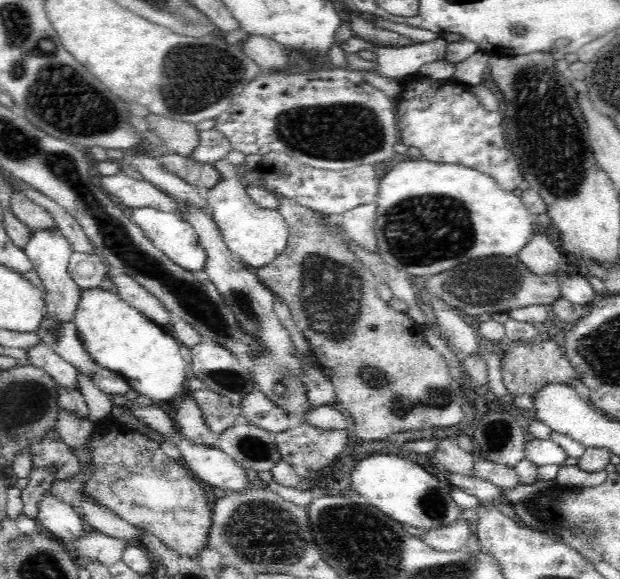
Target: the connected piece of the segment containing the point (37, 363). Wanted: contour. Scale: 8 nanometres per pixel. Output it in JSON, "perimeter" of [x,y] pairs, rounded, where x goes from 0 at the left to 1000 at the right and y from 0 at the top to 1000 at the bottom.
{"perimeter":[[[66,591],[42,606],[42,620],[48,623],[48,630],[76,641],[97,668],[106,672],[119,672],[121,668],[129,675],[123,636],[87,608],[84,598]]]}

